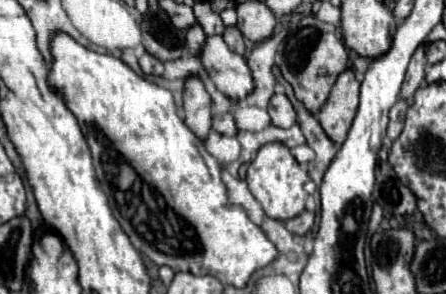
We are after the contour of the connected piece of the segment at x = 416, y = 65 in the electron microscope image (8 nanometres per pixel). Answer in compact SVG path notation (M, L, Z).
M421 43L415 51L415 55L411 57L411 63L409 63L409 69L407 69L407 75L405 75L405 81L403 81L403 87L401 87L401 97L411 101L415 91L419 89L423 77L425 77L425 53L427 53L427 45L429 43Z

